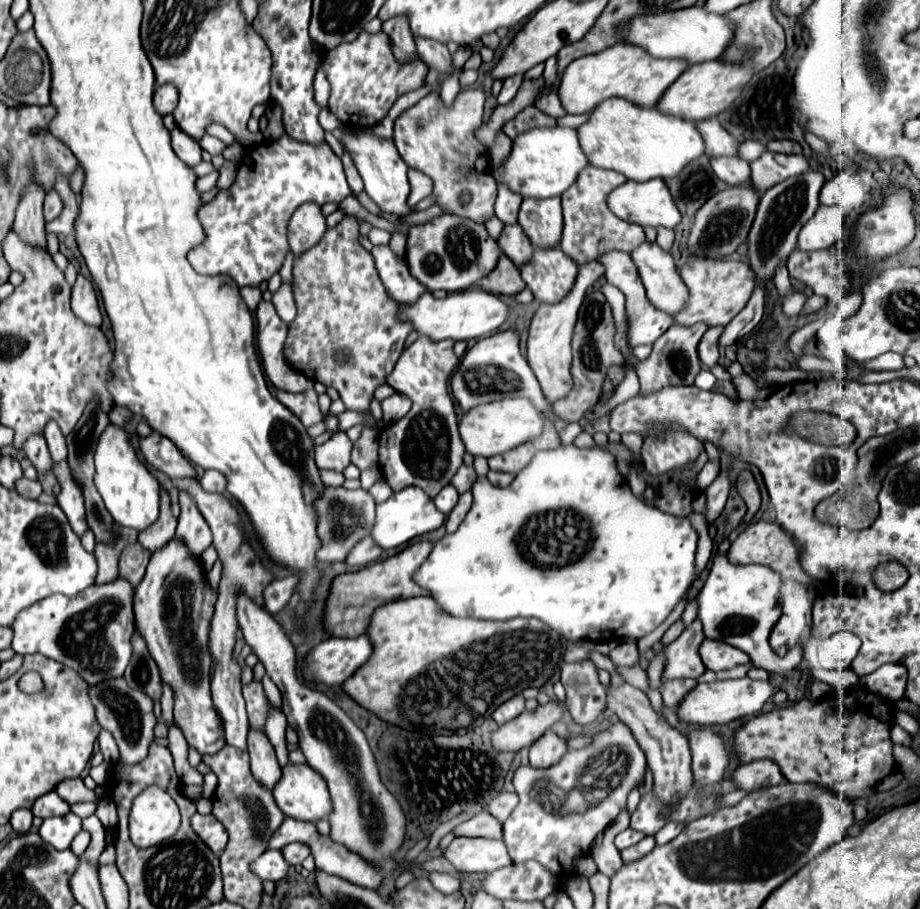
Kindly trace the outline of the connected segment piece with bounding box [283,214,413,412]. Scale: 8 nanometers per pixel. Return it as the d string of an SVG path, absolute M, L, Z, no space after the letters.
M347 214L337 226L325 232L317 246L297 258L293 264L293 296L297 302L297 318L289 324L289 336L285 340L283 354L287 364L309 380L333 386L347 410L369 412L375 388L385 384L385 378L405 350L405 340L413 326L399 320L399 302L395 302L385 292L385 286L381 286L373 254L359 242L359 222L355 216Z

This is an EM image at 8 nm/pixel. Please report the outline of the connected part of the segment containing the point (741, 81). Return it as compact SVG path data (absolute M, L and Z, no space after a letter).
M709 60L693 64L679 76L675 84L671 84L671 88L659 100L657 108L661 108L661 112L665 114L673 114L691 122L719 116L725 108L729 108L737 100L737 96L751 80L751 76L753 76L751 64L729 64L725 60Z

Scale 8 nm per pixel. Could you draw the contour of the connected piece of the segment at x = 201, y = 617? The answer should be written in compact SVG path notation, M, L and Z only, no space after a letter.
M171 540L165 548L153 554L145 578L135 588L133 598L137 630L145 638L163 682L175 692L175 724L181 728L187 744L201 756L219 752L225 746L223 726L213 708L209 690L211 654L207 648L207 636L215 600L217 594L211 592L201 562L177 540Z

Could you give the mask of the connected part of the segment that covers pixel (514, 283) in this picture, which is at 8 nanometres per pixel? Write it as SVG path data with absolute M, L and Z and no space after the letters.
M503 256L497 264L497 268L481 280L481 288L491 292L491 294L501 294L501 296L513 296L519 294L525 288L525 282L521 280L519 268Z

